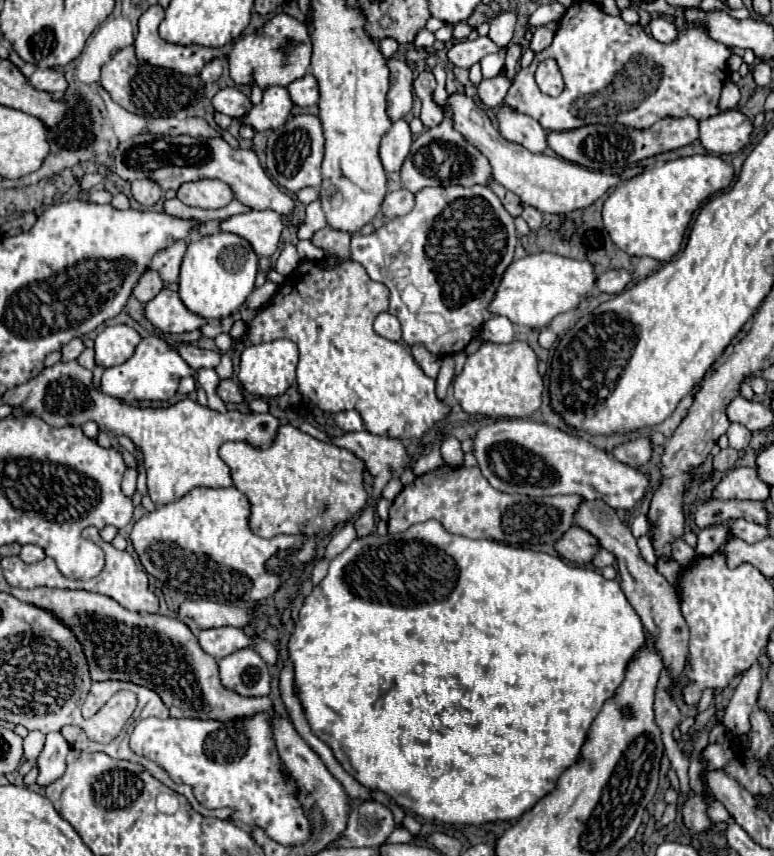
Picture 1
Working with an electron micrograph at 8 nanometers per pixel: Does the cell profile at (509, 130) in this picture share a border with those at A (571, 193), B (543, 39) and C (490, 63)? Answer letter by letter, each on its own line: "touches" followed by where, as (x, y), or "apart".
A: touches (516, 142)
B: apart
C: apart

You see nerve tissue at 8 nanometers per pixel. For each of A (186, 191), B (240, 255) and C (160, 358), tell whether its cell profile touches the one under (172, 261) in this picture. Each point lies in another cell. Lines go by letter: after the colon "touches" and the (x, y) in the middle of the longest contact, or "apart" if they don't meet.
A: apart
B: touches (181, 261)
C: apart

